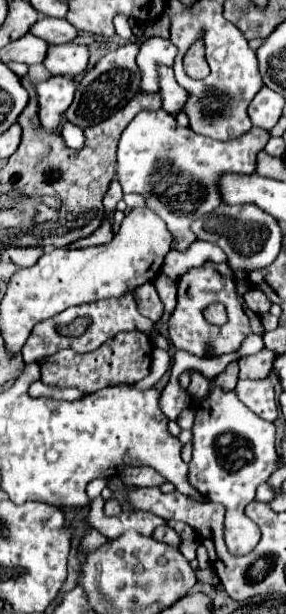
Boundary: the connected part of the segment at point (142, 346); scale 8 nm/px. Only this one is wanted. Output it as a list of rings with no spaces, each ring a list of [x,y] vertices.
[[[119,333],[91,353],[75,353],[71,349],[59,351],[39,363],[43,383],[57,387],[77,387],[81,393],[95,393],[115,383],[137,383],[151,373],[151,339],[141,333]]]

